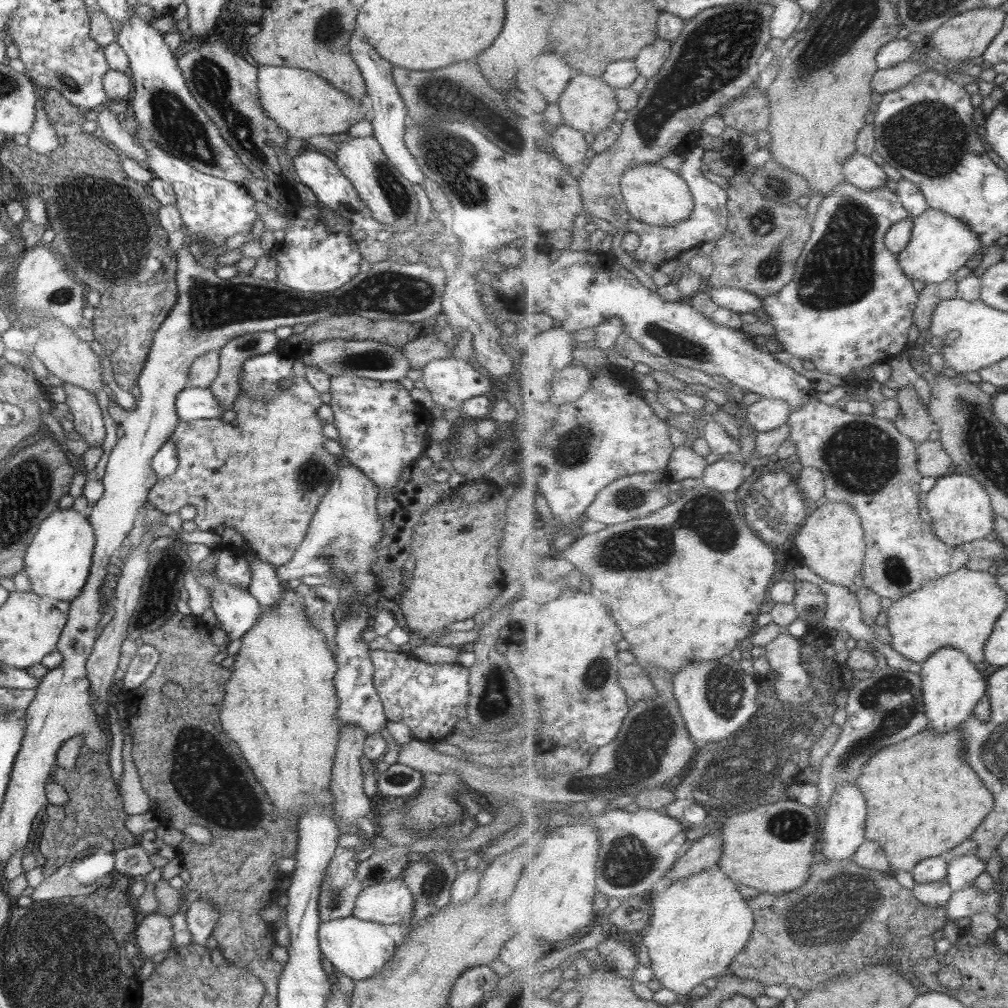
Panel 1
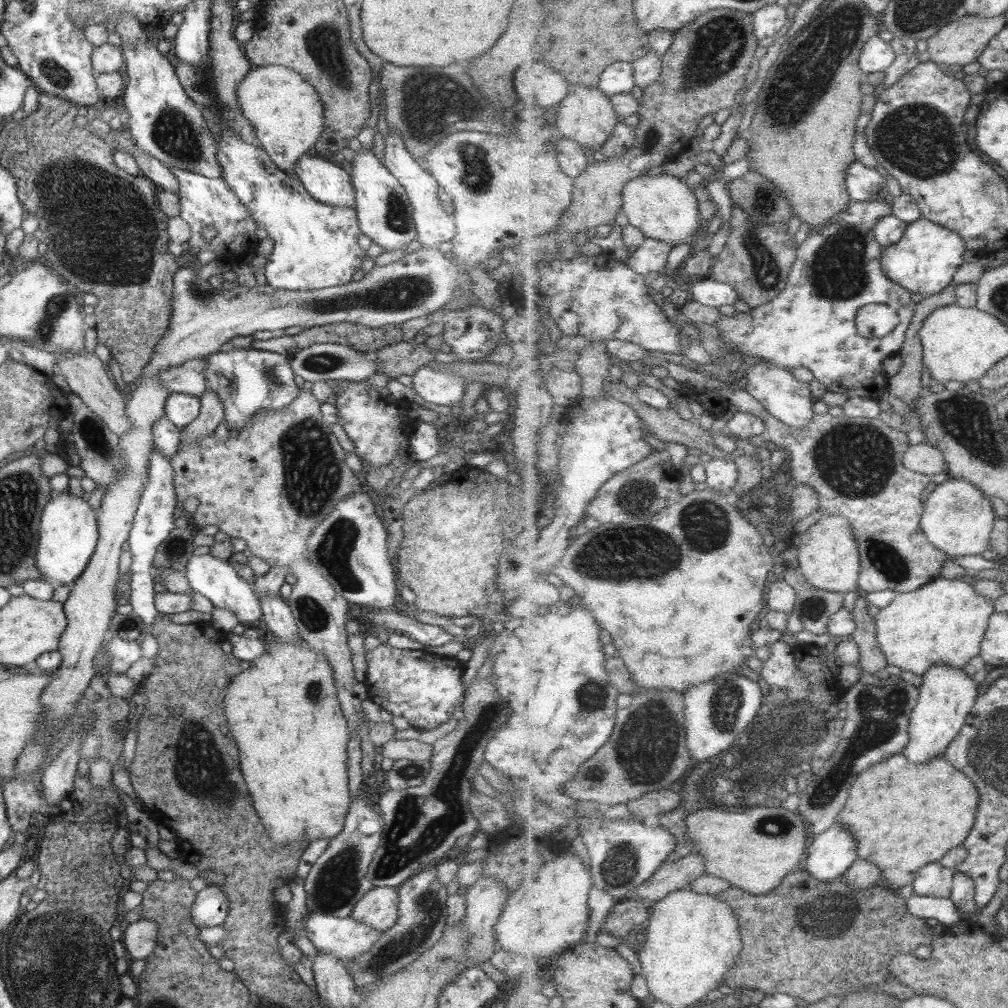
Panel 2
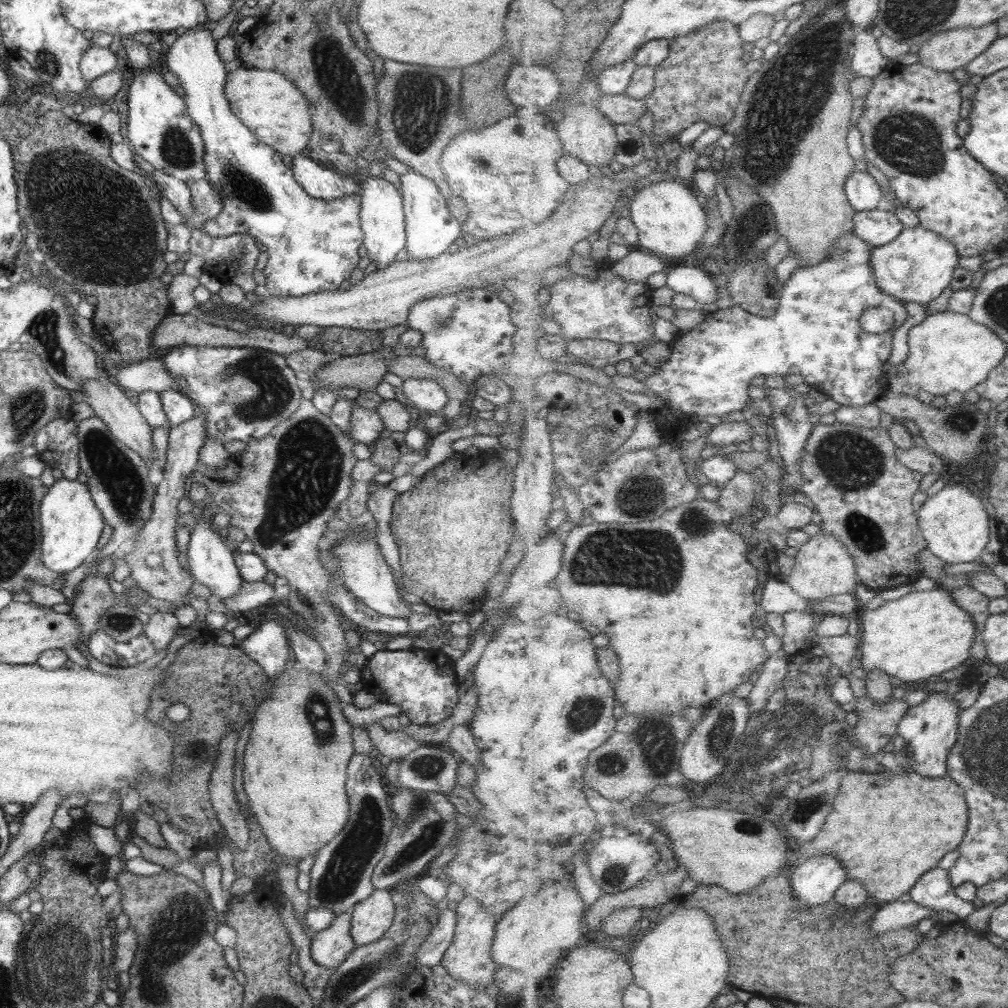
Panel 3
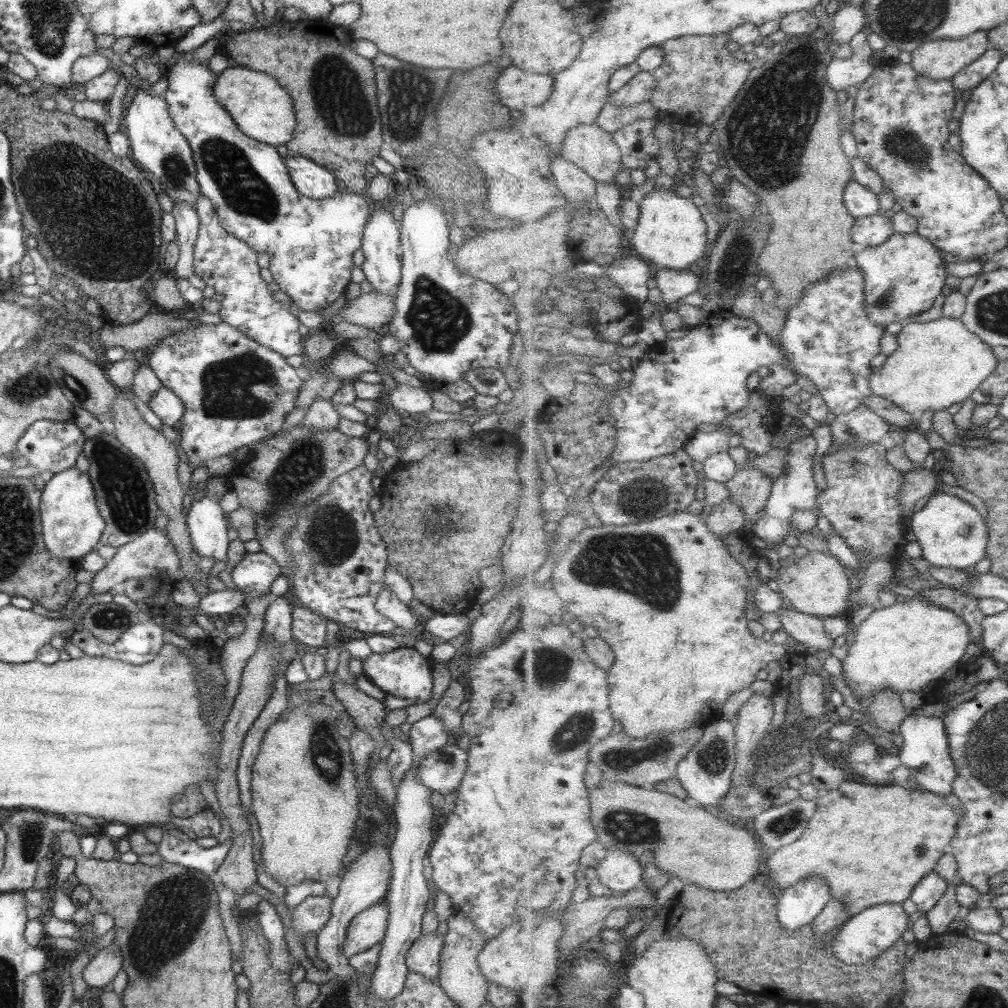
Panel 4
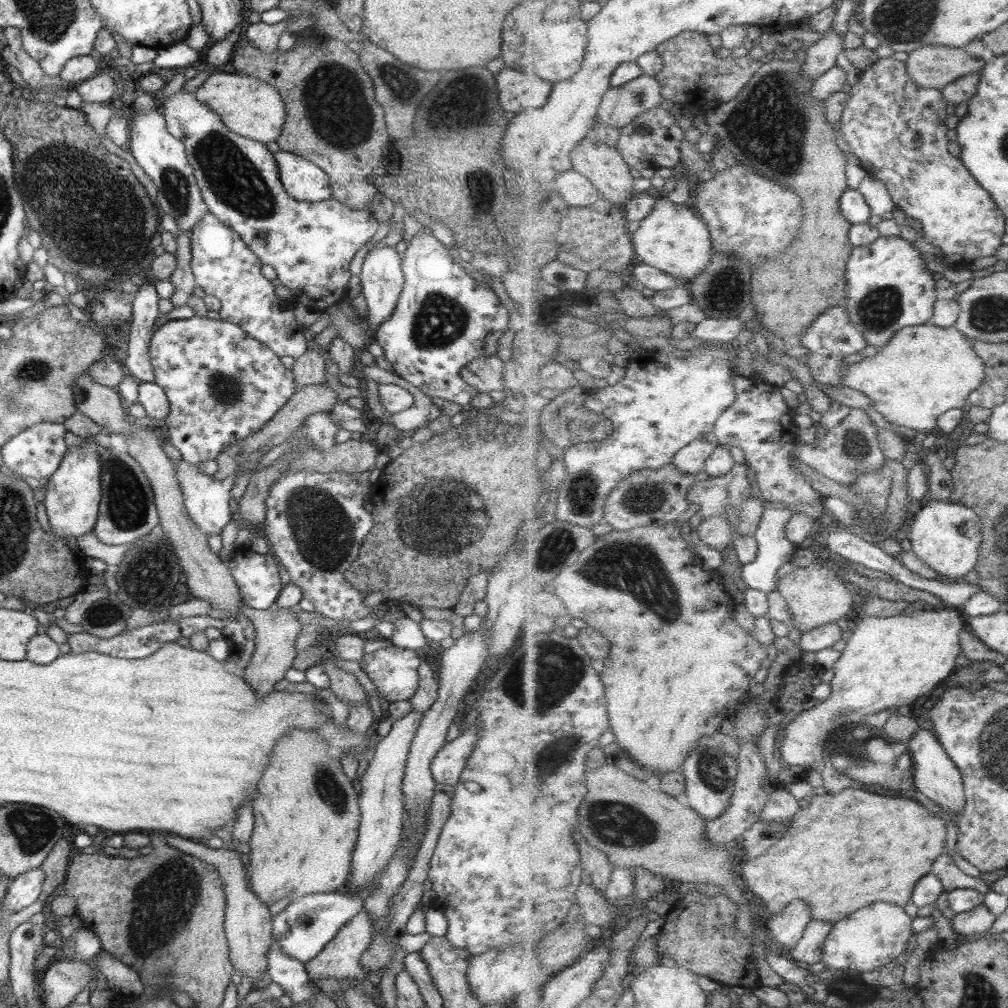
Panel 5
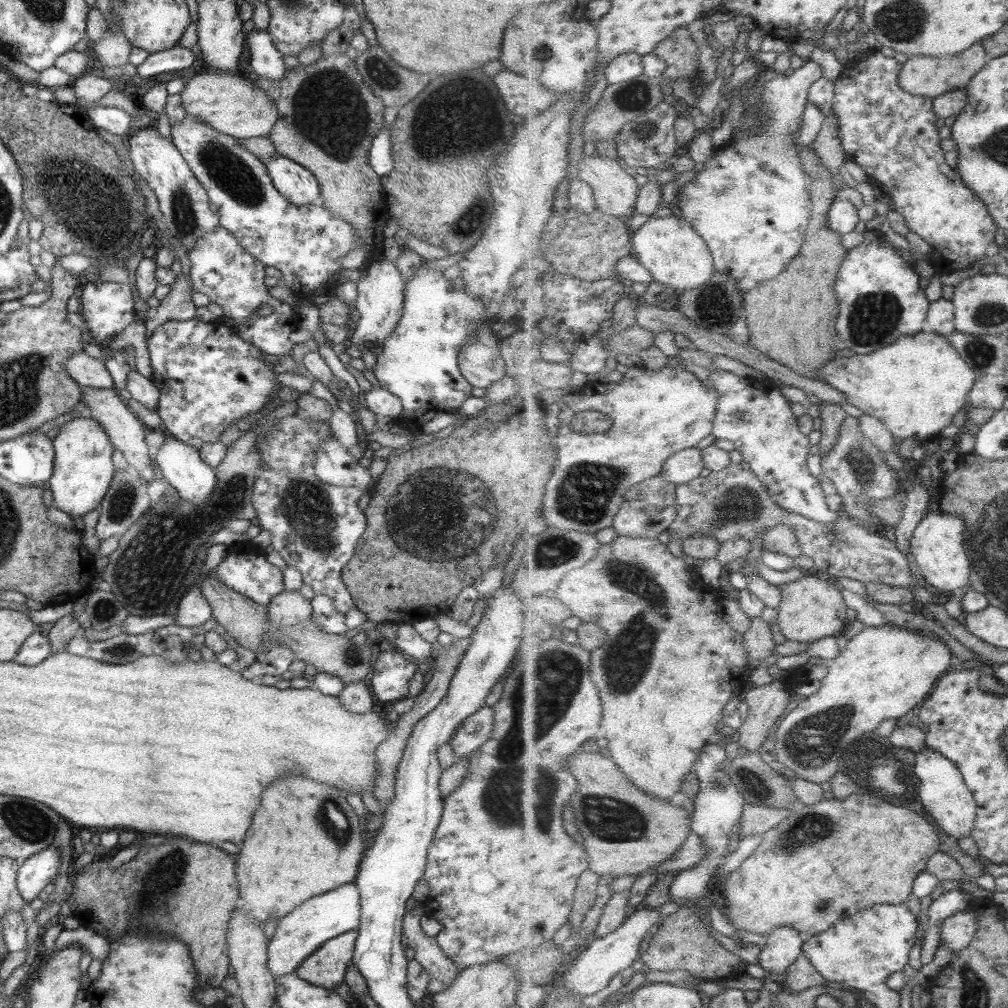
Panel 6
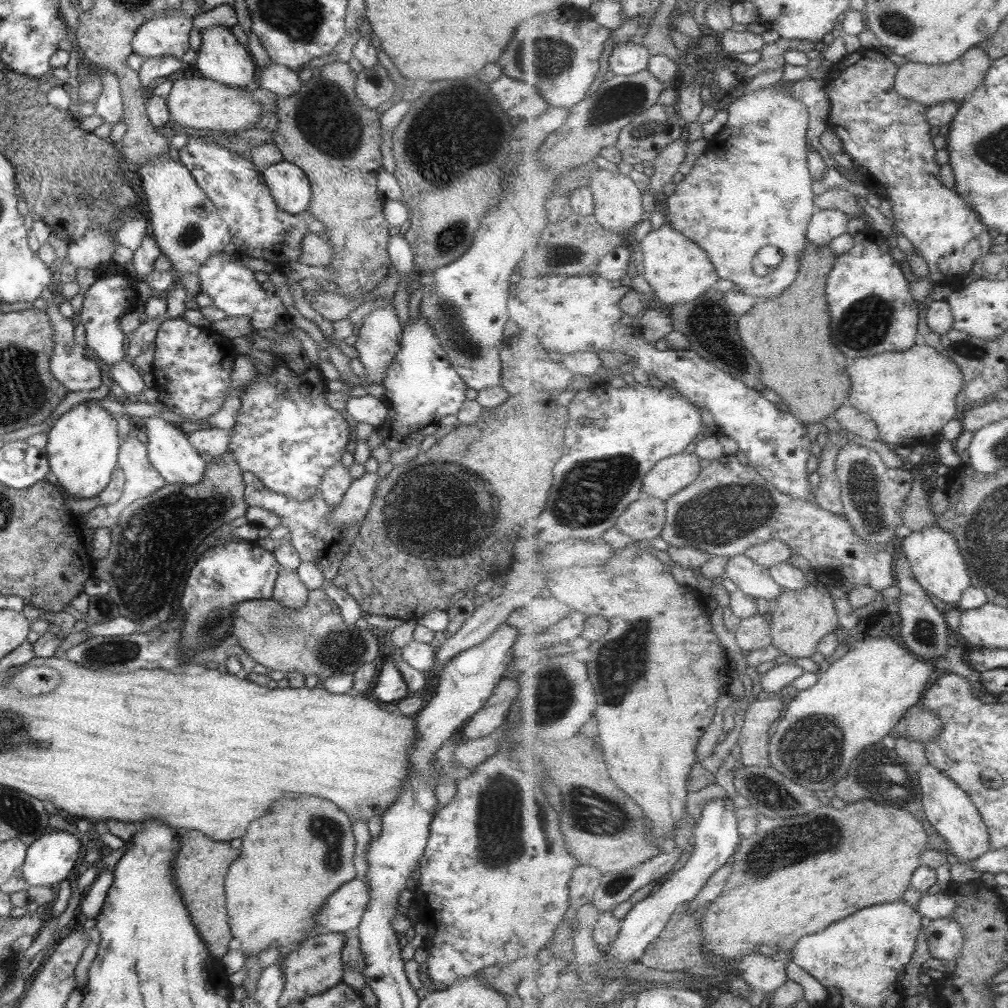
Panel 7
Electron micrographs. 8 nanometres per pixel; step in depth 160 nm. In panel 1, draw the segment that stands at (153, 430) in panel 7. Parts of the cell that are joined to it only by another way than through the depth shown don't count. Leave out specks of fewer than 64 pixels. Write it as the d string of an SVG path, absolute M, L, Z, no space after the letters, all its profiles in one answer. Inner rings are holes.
M207 572L197 575L197 585L211 595L209 608L215 614L228 642L243 637L259 619L262 609L246 590L221 584L213 573Z

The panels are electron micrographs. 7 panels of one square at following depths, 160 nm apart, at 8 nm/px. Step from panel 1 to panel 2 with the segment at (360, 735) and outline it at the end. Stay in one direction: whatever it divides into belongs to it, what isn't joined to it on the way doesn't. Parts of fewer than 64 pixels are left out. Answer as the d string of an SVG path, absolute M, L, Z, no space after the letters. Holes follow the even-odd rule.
M301 389L291 404L279 410L258 412L226 441L215 439L212 432L198 438L198 442L186 442L168 461L173 469L172 486L177 504L181 504L187 496L194 496L200 502L190 518L198 531L214 524L229 538L243 540L251 555L264 560L270 568L285 567L289 574L295 577L291 595L285 601L295 620L297 634L308 648L324 656L331 669L337 703L347 719L348 734L351 738L359 727L367 726L360 704L368 699L368 693L365 684L353 677L351 650L347 647L347 634L344 630L347 601L338 596L331 584L305 560L307 539L312 529L325 520L345 496L366 489L360 475L345 465L343 456L344 450L339 447L337 439L331 433L330 424L322 419L320 402L315 400L309 390Z

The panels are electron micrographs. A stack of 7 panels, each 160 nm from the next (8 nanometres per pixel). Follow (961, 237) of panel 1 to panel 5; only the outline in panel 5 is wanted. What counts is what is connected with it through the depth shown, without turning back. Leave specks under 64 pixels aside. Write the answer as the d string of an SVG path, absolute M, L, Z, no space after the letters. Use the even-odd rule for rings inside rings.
M880 236L871 244L856 246L849 259L846 272L849 290L845 299L851 322L863 333L869 346L886 346L902 328L926 324L933 318L934 304L937 300L935 278L927 269L927 261L921 258L921 252L912 242L898 237Z

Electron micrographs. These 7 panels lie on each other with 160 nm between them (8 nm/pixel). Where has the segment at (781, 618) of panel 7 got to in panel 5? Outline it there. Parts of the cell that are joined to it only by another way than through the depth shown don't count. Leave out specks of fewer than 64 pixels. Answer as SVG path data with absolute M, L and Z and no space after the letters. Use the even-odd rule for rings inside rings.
M818 561L806 568L794 567L791 573L783 576L778 586L778 592L788 602L789 609L797 622L797 625L791 629L793 632L790 635L795 642L811 630L825 624L845 621L847 612L855 608L859 599L859 592L855 588L843 584L835 571L822 566ZM798 632L803 632L803 635L799 635Z

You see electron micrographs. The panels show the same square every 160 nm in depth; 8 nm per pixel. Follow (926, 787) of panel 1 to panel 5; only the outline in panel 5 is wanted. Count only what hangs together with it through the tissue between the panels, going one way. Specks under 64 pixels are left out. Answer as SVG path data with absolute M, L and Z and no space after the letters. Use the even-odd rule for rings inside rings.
M846 788L839 794L815 795L812 800L804 805L801 805L800 811L795 814L790 824L789 834L785 838L771 848L767 849L765 854L758 858L748 859L746 863L741 864L741 877L744 884L748 886L755 897L763 900L764 907L767 908L769 916L775 915L778 911L782 911L786 906L789 906L795 899L802 898L810 904L812 918L817 920L828 920L829 922L839 922L846 919L852 912L858 911L860 908L869 906L875 902L887 902L905 906L912 900L916 884L926 874L932 872L934 862L945 853L945 844L947 844L947 826L945 822L935 814L931 813L925 806L922 806L915 799L906 797L889 797L881 796L877 793L868 792L866 789Z

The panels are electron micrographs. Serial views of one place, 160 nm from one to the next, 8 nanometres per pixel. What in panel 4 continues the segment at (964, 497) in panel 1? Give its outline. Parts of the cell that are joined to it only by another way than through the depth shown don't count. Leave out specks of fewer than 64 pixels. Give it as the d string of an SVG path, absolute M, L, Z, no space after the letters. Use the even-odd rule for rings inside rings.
M936 493L911 516L912 532L922 550L922 557L931 565L970 570L986 557L990 529L975 506L948 493Z

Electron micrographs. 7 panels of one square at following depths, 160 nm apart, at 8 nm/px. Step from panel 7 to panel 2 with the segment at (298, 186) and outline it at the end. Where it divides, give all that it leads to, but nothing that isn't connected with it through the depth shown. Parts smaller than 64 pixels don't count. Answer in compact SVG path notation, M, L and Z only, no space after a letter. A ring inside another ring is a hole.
M305 154L293 166L298 182L316 202L355 210L350 174L333 160Z

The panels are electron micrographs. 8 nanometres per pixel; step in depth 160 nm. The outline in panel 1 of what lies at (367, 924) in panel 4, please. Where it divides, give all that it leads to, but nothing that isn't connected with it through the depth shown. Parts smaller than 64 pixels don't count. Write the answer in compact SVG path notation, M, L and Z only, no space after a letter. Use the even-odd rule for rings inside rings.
M402 877L363 887L354 902L352 915L380 925L407 924L412 915L411 893Z

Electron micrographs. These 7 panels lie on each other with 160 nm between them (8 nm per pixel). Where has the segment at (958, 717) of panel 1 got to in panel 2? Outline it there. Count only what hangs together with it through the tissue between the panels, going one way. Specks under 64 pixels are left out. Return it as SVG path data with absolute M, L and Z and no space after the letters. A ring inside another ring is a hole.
M946 662L936 664L924 674L918 703L910 714L910 741L902 750L910 762L924 764L944 754L946 748L959 736L966 720L971 718L971 711L981 696L978 687L978 682L963 668Z

